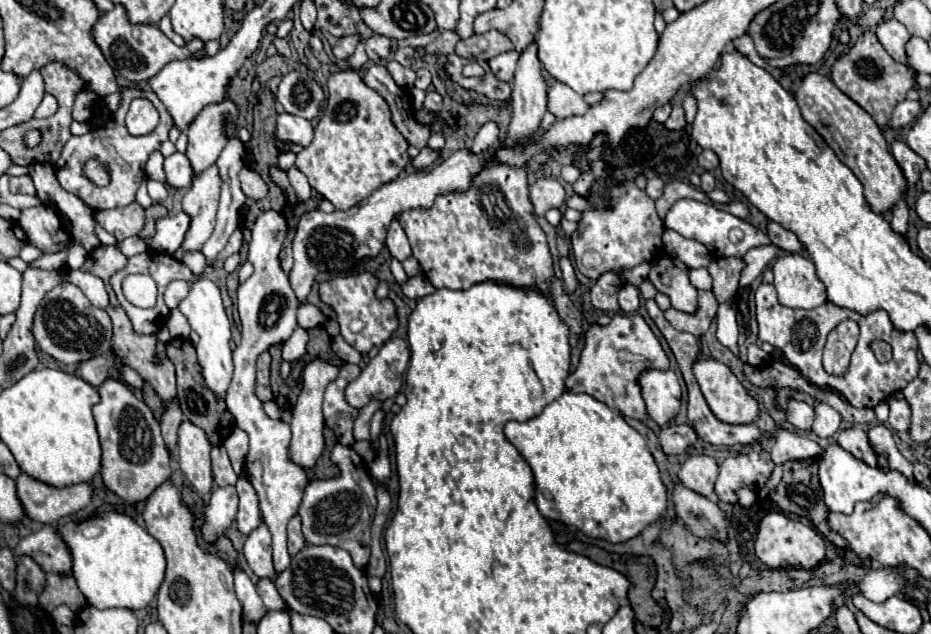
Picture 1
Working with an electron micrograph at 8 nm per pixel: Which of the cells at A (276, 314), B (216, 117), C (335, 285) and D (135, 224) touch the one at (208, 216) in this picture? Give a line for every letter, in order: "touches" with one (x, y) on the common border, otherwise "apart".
A: apart
B: touches (203, 171)
C: apart
D: apart

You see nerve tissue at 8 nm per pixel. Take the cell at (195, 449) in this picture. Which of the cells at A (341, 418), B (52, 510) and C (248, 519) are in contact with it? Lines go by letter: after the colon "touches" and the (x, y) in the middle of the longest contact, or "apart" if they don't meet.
A: apart
B: apart
C: apart

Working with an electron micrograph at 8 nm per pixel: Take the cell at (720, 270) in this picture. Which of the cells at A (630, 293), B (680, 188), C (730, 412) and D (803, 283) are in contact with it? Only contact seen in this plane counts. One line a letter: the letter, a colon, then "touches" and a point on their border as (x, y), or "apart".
A: apart
B: apart
C: apart
D: apart

